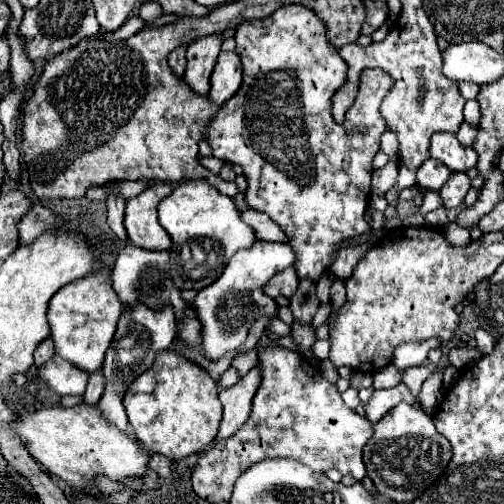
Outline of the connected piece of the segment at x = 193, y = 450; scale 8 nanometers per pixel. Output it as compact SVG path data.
M174 349L160 351L152 367L130 385L124 407L140 445L146 451L160 453L174 461L206 451L222 419L218 383L206 369L178 355Z

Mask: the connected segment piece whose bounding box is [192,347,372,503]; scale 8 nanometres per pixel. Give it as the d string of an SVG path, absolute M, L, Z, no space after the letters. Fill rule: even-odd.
M268 347L260 349L258 359L262 365L262 383L254 396L250 417L230 439L214 443L204 453L204 459L198 457L192 473L196 495L210 503L228 501L234 481L254 463L272 457L300 461L316 473L338 469L342 475L352 475L358 481L364 479L362 447L372 435L372 423L346 407L340 391L334 383L324 379L322 371L318 383L318 373L310 371L308 363L298 353Z

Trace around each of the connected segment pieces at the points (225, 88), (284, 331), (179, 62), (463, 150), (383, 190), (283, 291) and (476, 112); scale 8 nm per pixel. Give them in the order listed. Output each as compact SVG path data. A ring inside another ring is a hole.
M230 51L230 53L220 53L218 55L218 63L212 71L210 77L210 101L218 107L222 107L240 87L242 83L242 65L240 65L240 57Z
M279 318L272 319L268 326L268 335L277 335L279 337L289 336L290 335L290 326L285 324Z
M178 47L176 51L172 51L168 55L168 63L170 63L170 69L174 71L174 75L184 75L184 69L186 69L186 47Z
M434 133L430 139L430 157L442 161L450 171L468 171L476 165L478 155L472 147L464 147L450 133Z
M390 159L388 165L372 175L372 195L386 195L390 187L394 187L398 177L398 161Z
M288 267L288 269L284 269L282 273L274 275L274 277L266 283L264 291L266 291L270 297L274 297L274 299L280 297L280 295L292 297L294 291L298 289L298 283L300 283L298 273L294 271L294 267Z
M476 99L466 101L466 107L464 107L464 121L472 123L472 125L478 125L478 121L480 121L480 107L478 107L478 101L476 101Z

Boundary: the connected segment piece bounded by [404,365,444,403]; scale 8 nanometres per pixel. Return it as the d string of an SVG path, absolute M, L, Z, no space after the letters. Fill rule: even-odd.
M418 365L418 367L410 367L410 369L404 371L404 383L408 385L408 389L412 391L412 395L416 397L418 403L420 403L418 393L420 393L422 383L424 383L424 381L430 377L430 373L434 373L436 369L442 369L442 371L444 371L444 367L438 367L438 365Z

